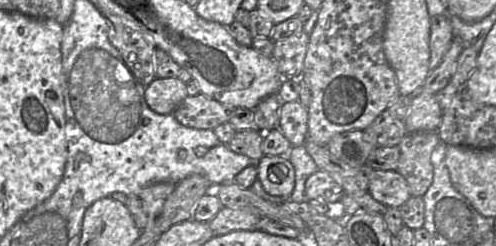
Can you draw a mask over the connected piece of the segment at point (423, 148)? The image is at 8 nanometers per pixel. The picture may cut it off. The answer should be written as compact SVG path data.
M411 132L401 140L397 172L404 177L411 196L422 197L433 181L431 155L440 142L438 132Z

